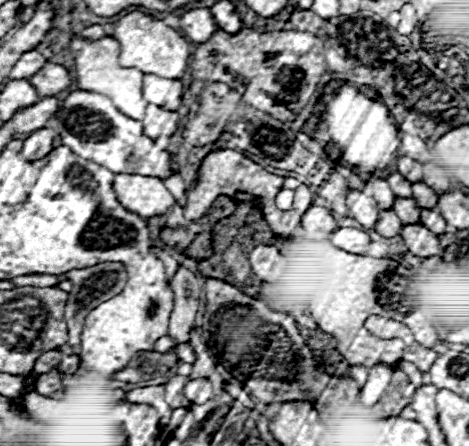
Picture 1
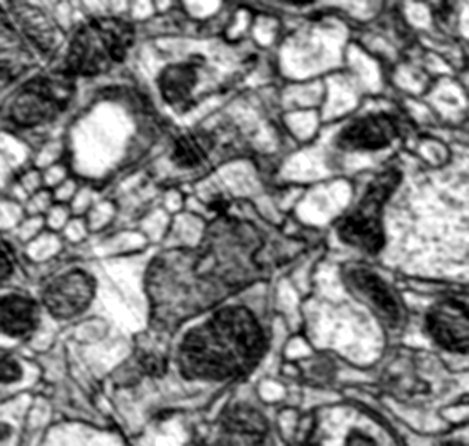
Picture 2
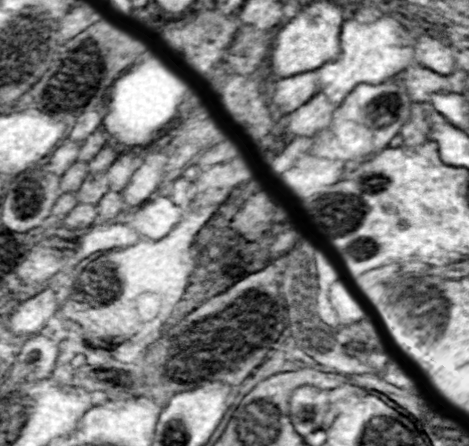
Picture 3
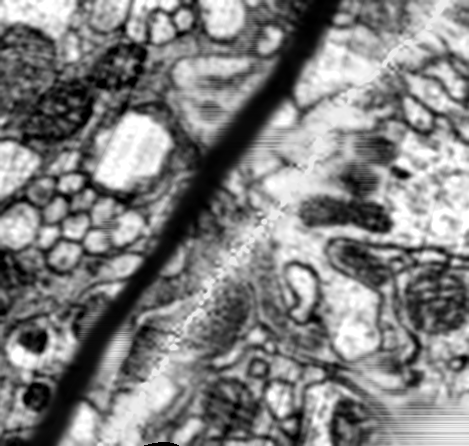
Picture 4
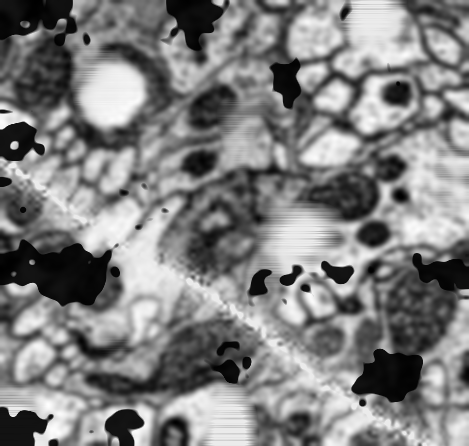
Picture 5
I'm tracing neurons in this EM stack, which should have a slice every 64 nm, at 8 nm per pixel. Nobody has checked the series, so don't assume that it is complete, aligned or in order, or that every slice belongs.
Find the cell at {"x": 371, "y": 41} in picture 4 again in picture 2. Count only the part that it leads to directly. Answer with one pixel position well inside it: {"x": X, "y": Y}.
{"x": 365, "y": 76}

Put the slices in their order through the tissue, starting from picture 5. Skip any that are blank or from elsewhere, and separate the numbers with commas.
5, 3, 4, 1, 2

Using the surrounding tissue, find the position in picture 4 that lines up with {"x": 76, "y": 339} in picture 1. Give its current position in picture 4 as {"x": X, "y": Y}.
{"x": 385, "y": 319}

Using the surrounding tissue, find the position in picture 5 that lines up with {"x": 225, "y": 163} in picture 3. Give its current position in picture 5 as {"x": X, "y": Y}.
{"x": 185, "y": 169}

